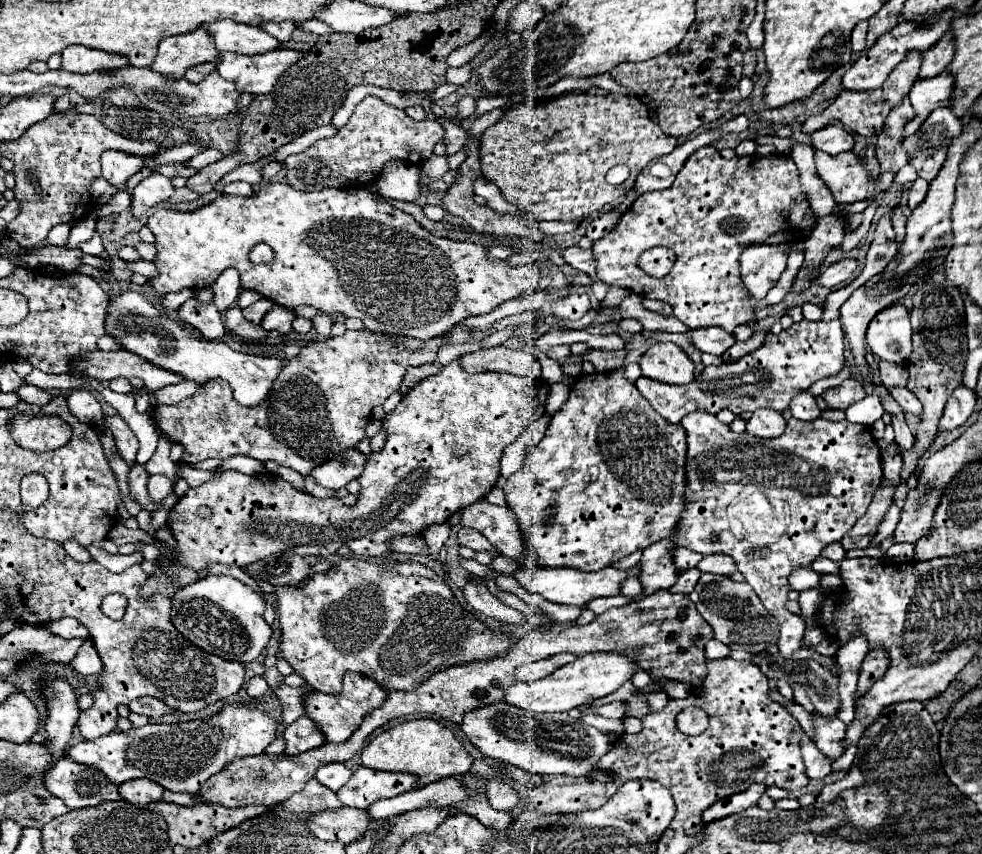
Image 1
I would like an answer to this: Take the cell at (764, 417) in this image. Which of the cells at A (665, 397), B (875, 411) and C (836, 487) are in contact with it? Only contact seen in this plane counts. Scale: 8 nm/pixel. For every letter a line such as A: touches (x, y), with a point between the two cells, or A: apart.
A: touches (768, 408)
B: apart
C: touches (766, 437)

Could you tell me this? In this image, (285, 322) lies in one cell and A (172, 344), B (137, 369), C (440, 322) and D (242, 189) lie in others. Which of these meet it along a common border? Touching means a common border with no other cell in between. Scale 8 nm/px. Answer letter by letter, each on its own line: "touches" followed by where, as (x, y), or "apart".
A: apart
B: apart
C: touches (284, 306)
D: apart

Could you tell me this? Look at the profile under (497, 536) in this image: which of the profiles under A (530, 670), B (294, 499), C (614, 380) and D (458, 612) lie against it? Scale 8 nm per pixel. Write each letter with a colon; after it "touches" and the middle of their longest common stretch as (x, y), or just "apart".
A: apart
B: touches (472, 503)
C: touches (518, 528)
D: apart

